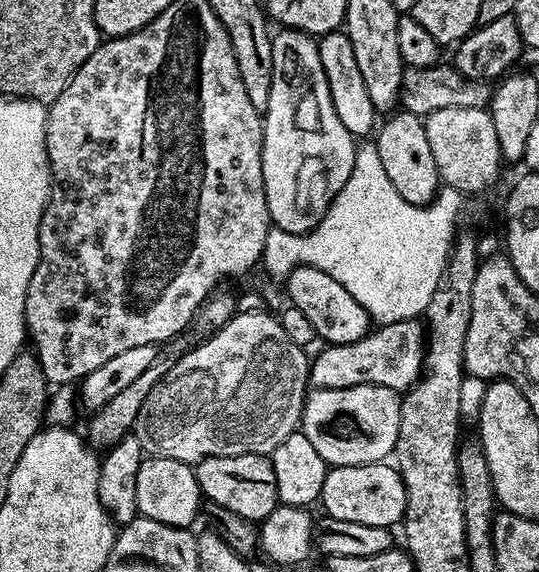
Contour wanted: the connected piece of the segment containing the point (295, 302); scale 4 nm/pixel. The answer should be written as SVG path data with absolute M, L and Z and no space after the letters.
M300 265L292 269L289 276L284 278L285 293L289 296L288 304L292 308L303 311L311 323L314 334L322 337L322 342L330 345L355 343L371 332L371 318L368 311L343 287L343 283L335 283L327 271L319 271L314 265Z

